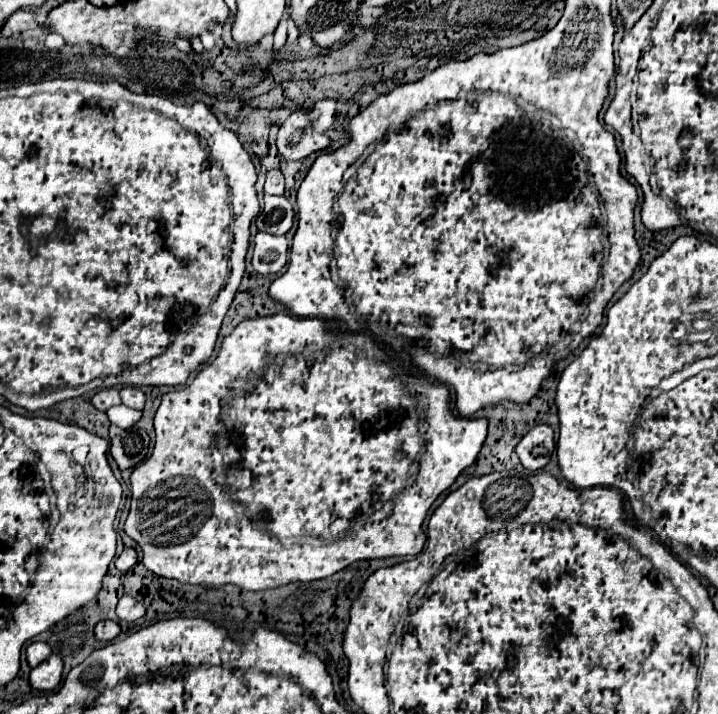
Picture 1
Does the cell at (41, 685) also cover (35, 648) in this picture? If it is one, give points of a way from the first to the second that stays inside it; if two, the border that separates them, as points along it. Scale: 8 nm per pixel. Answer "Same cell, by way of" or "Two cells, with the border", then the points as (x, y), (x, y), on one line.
Two cells, with the border (31, 668), (37, 667), (38, 665), (40, 665), (40, 663), (43, 663), (46, 659), (48, 659), (48, 657), (53, 652)

